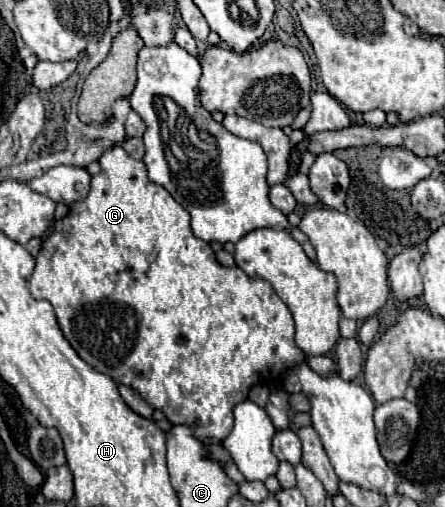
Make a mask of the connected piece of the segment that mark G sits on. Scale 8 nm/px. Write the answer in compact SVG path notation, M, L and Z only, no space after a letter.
M115 145L101 155L99 165L101 165L101 173L91 177L91 189L87 193L87 197L83 197L81 201L75 201L69 207L69 213L65 217L55 219L51 233L43 239L43 247L35 259L35 269L29 277L31 295L35 299L45 299L53 305L57 323L59 323L65 339L77 351L77 355L85 363L89 363L93 369L109 375L117 385L121 383L121 385L127 385L127 387L135 389L137 393L141 393L141 397L147 401L147 405L153 409L159 409L167 417L169 423L193 425L195 437L225 439L229 435L229 429L233 423L233 405L247 399L251 385L259 383L261 380L277 380L291 365L297 365L299 361L305 359L303 351L293 341L293 333L295 333L293 317L291 317L287 305L273 293L273 287L267 281L249 279L245 275L245 271L241 271L239 267L219 265L209 243L201 241L199 237L193 235L191 223L189 223L189 213L181 205L177 205L177 201L173 201L173 197L169 197L167 189L161 189L159 185L153 185L147 179L143 161L133 159L125 149Z

